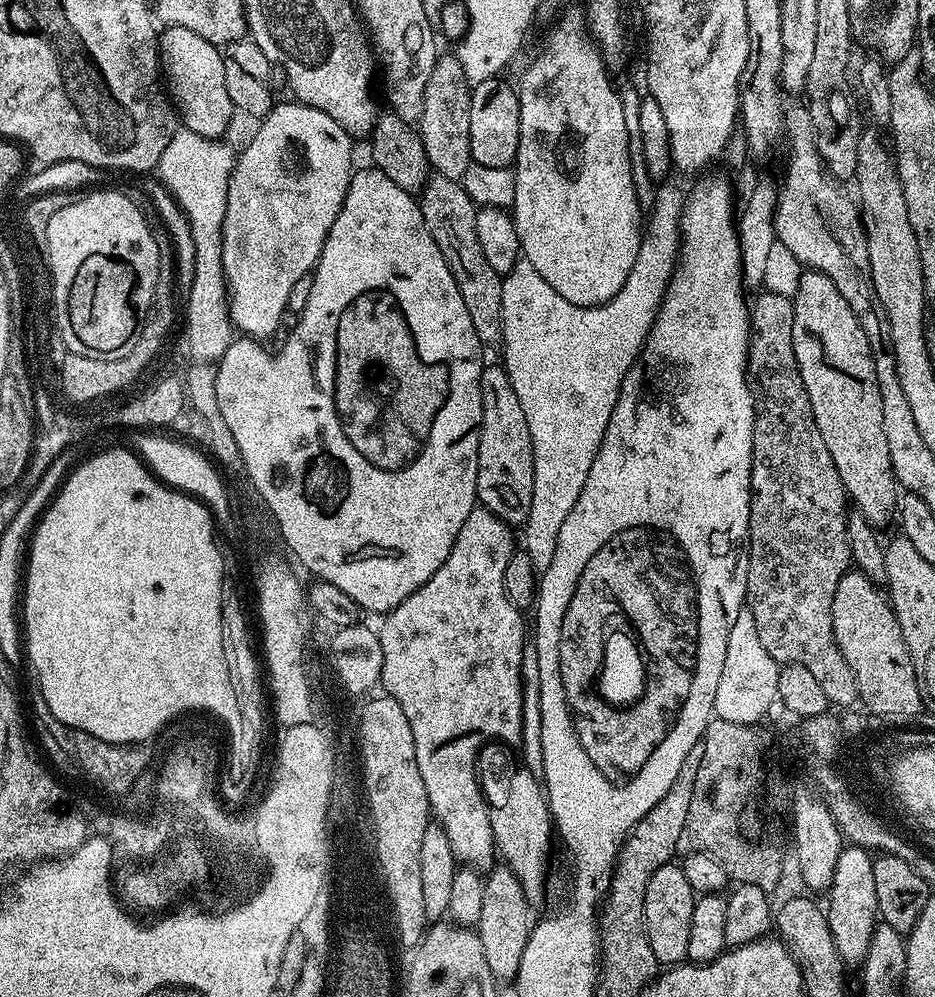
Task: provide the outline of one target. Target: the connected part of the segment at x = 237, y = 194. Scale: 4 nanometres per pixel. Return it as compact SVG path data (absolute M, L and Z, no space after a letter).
M277 103L270 109L267 116L259 121L260 129L253 134L252 141L244 149L239 149L236 165L230 174L230 182L226 190L226 218L222 222L222 266L224 267L224 280L228 283L228 318L239 331L241 328L244 331L241 333L248 338L265 338L264 336L275 334L280 319L288 312L288 299L294 282L298 282L298 278L302 278L302 274L312 272L317 262L320 261L322 246L330 234L330 226L334 226L334 218L338 218L338 214L342 210L342 202L346 198L346 190L350 186L354 171L354 165L352 165L354 137L346 130L342 130L342 126L338 126L338 122L334 122L334 118L330 118L330 114L322 114L322 110L314 110L308 104L291 103Z

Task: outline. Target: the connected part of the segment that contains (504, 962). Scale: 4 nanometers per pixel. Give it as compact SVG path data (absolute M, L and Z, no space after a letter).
M504 862L497 863L487 873L482 890L482 914L474 926L474 931L480 935L482 952L486 954L486 962L490 965L490 974L501 981L515 981L522 950L526 950L526 942L532 933L534 923L534 906L526 898L526 890L522 882L514 874L514 870Z

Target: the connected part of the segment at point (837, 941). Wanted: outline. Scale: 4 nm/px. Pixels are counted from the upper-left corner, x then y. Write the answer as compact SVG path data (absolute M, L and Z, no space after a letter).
M844 847L838 854L838 864L834 866L832 884L826 889L830 934L834 934L834 946L838 946L838 954L848 966L860 966L864 962L871 935L878 923L878 893L874 890L873 859L873 853L864 848Z

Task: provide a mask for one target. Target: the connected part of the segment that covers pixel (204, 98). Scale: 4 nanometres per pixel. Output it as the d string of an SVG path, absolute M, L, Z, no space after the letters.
M182 26L164 28L158 36L163 79L169 86L169 94L182 102L182 113L188 116L186 124L194 134L202 134L211 140L221 139L232 124L234 109L230 94L226 94L224 57L217 45L198 38L194 30L182 30Z

